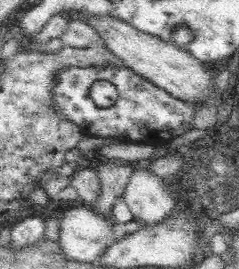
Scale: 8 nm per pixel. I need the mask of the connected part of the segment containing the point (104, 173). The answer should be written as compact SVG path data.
M126 162L107 163L95 170L101 179L101 192L96 209L105 216L112 216L112 208L119 198L124 196L129 178L133 174L134 165Z

